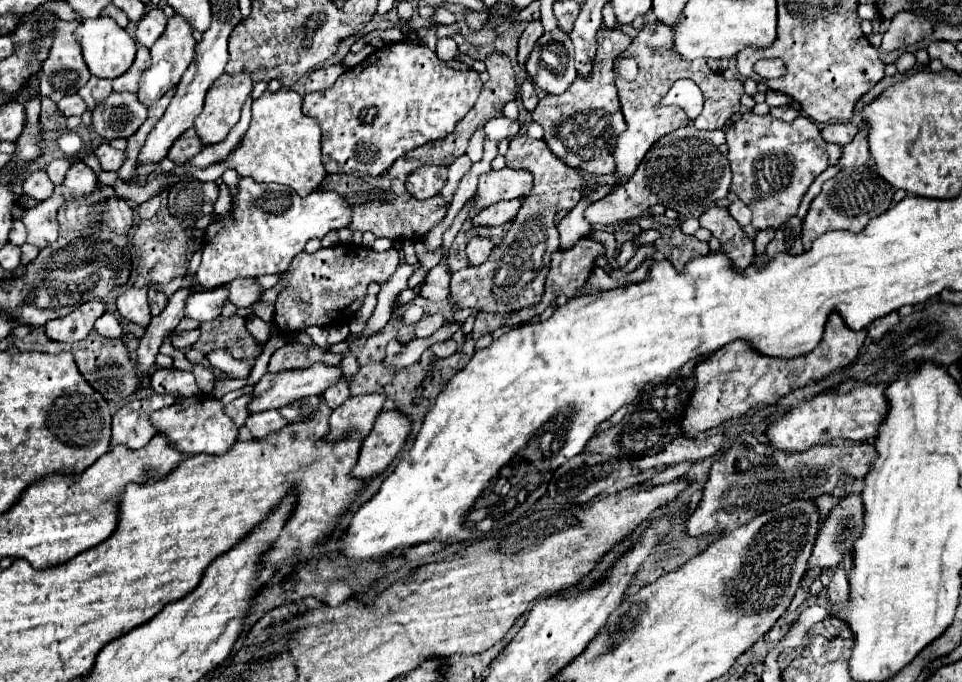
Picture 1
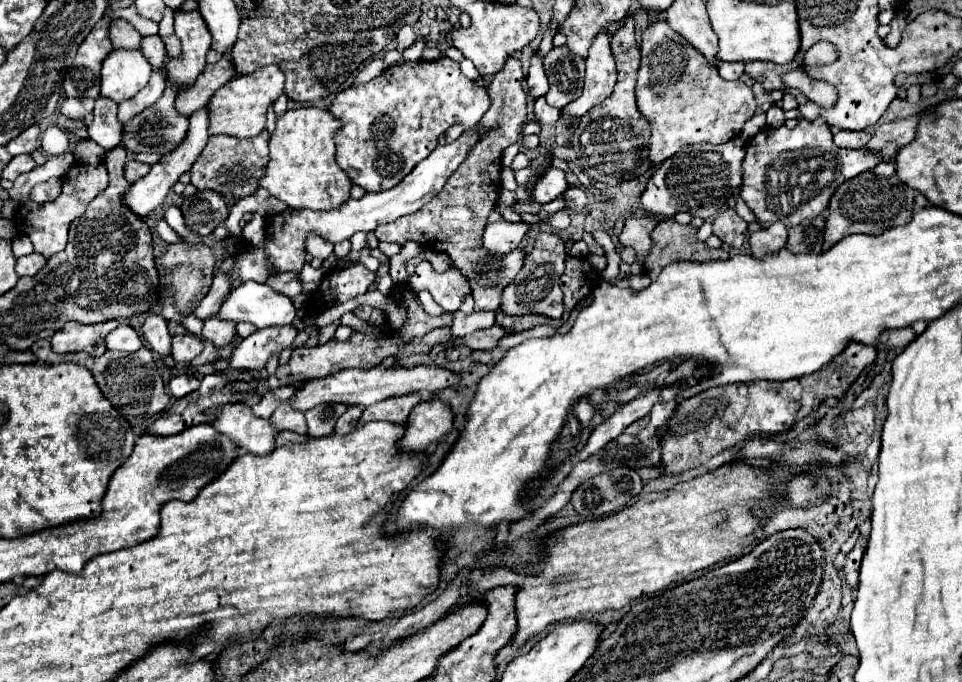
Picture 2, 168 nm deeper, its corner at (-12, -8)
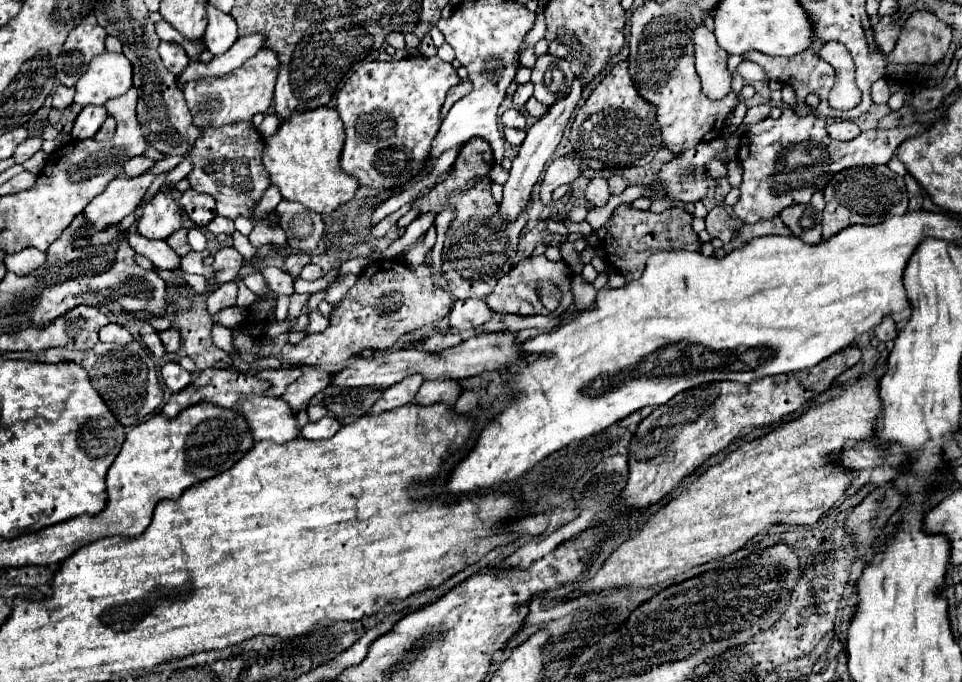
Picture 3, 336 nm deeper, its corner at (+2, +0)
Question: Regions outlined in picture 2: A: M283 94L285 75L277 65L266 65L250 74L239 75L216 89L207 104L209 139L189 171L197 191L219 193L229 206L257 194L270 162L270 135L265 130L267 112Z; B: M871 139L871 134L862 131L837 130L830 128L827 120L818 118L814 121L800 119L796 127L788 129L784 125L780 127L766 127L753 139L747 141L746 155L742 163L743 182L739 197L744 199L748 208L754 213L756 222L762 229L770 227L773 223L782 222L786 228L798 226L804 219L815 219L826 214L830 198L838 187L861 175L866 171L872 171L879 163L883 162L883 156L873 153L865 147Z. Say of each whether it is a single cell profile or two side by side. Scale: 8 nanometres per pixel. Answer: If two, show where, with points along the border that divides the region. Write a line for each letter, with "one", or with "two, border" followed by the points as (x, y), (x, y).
A: two, border (264, 130), (261, 130), (254, 136), (242, 138), (229, 134), (213, 134), (209, 136)
B: two, border (834, 131), (832, 139), (838, 146), (846, 148), (864, 147)

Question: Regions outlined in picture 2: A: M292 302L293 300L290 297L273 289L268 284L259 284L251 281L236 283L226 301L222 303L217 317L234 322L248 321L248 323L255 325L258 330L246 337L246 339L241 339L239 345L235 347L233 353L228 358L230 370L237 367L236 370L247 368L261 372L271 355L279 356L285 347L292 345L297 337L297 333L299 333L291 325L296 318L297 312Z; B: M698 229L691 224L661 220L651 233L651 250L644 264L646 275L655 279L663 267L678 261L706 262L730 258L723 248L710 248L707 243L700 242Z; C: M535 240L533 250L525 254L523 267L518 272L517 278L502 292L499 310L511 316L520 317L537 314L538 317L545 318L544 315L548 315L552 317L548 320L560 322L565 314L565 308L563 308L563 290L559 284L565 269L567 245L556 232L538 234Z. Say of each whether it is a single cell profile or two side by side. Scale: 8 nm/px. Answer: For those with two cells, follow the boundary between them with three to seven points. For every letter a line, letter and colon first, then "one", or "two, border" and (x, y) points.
A: two, border (290, 324), (283, 327), (269, 326), (258, 330)
B: one
C: one

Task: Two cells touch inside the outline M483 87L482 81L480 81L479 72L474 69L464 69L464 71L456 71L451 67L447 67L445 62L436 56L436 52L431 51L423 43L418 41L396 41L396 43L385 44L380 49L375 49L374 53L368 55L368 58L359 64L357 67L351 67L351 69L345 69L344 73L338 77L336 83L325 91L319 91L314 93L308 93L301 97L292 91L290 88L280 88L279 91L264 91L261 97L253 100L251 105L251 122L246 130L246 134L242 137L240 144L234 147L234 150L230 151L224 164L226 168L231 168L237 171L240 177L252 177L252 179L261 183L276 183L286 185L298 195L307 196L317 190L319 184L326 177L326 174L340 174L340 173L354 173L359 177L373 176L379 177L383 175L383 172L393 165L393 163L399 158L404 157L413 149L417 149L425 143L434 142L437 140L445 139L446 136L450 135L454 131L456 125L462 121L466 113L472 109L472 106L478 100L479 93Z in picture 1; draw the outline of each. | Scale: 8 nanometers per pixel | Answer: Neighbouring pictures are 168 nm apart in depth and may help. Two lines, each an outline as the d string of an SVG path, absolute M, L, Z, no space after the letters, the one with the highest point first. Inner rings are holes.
M404 39L375 49L362 64L345 69L329 89L304 95L302 112L318 122L321 130L322 163L327 174L354 173L359 177L379 177L399 157L404 157L425 143L445 139L450 135L472 109L482 87L478 71L456 71L447 67L436 56L436 52L422 42Z
M290 88L264 91L253 100L250 125L240 144L224 160L226 168L261 183L286 185L301 196L317 190L327 174L322 163L321 130L315 119L302 112L302 103L303 97Z

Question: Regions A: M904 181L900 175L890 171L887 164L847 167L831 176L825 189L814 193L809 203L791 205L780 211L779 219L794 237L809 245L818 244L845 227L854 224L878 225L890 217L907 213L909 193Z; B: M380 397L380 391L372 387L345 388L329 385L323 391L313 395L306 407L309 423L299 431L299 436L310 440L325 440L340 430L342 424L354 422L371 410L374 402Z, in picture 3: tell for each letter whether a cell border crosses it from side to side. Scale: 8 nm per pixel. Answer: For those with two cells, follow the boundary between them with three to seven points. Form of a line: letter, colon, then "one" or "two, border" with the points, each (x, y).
A: two, border (823, 191), (824, 206), (820, 221), (821, 239)
B: two, border (310, 422), (323, 416), (331, 416), (337, 418), (342, 423)

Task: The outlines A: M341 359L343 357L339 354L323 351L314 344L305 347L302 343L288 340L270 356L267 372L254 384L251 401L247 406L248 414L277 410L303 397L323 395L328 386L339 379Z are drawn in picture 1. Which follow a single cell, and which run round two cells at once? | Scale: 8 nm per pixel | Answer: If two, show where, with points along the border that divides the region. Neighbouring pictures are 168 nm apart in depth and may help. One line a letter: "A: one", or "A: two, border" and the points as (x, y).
A: two, border (338, 366), (317, 362), (307, 368), (293, 368), (274, 373), (267, 372)

